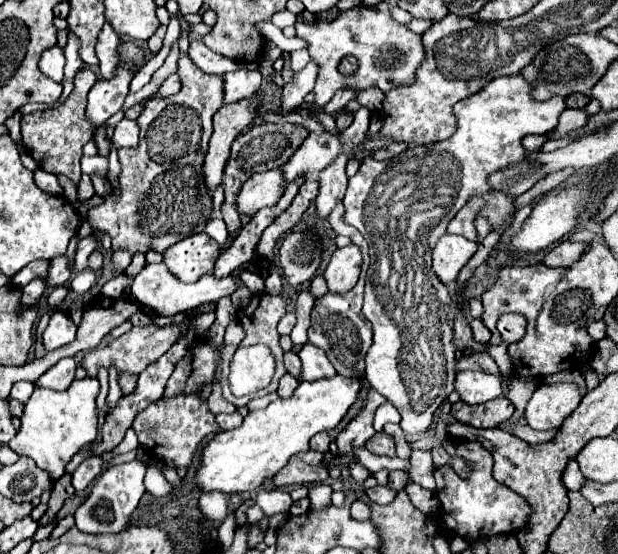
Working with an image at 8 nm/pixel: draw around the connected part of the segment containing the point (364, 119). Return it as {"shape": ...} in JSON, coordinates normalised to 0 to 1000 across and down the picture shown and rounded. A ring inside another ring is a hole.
{"shape":[[[584,193],[574,204],[574,218],[568,222],[568,229],[552,240],[555,251],[561,251],[561,265],[574,265],[574,258],[584,258],[584,251],[591,251],[591,240],[597,236],[597,215],[600,200],[594,193]]]}

